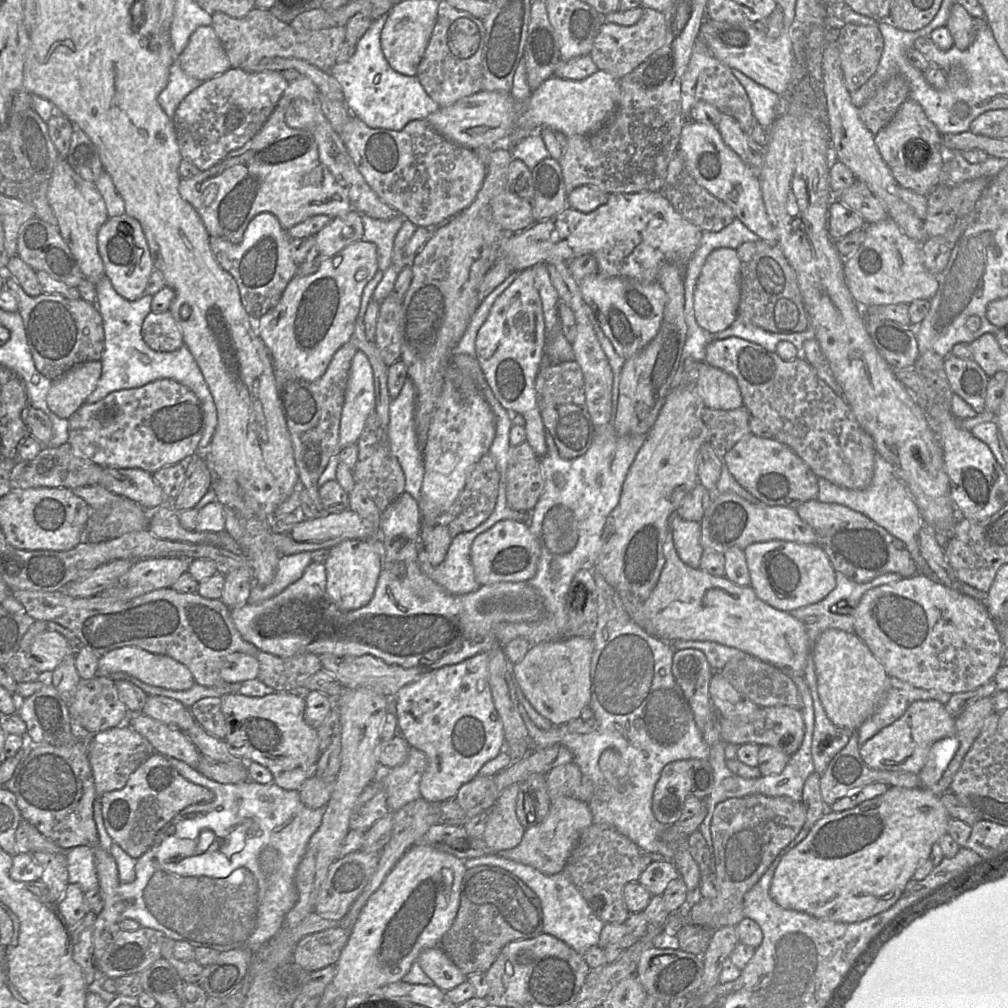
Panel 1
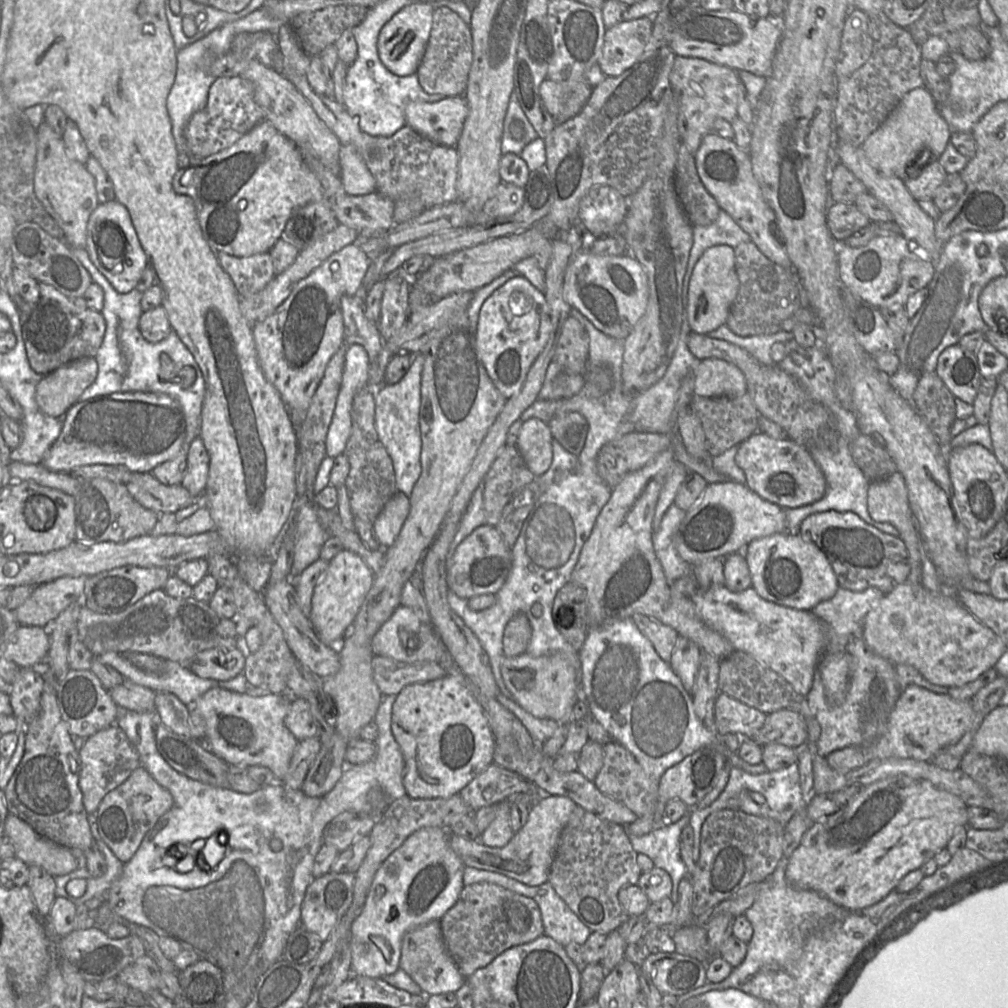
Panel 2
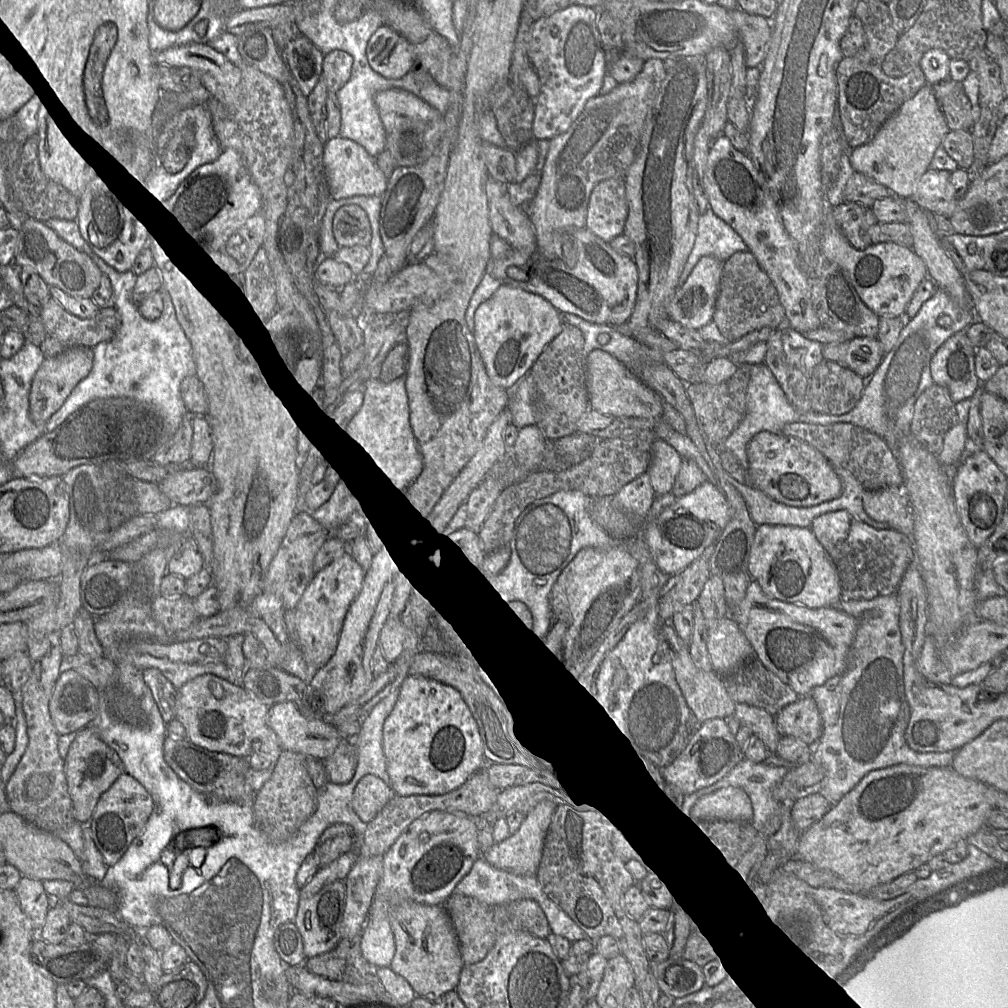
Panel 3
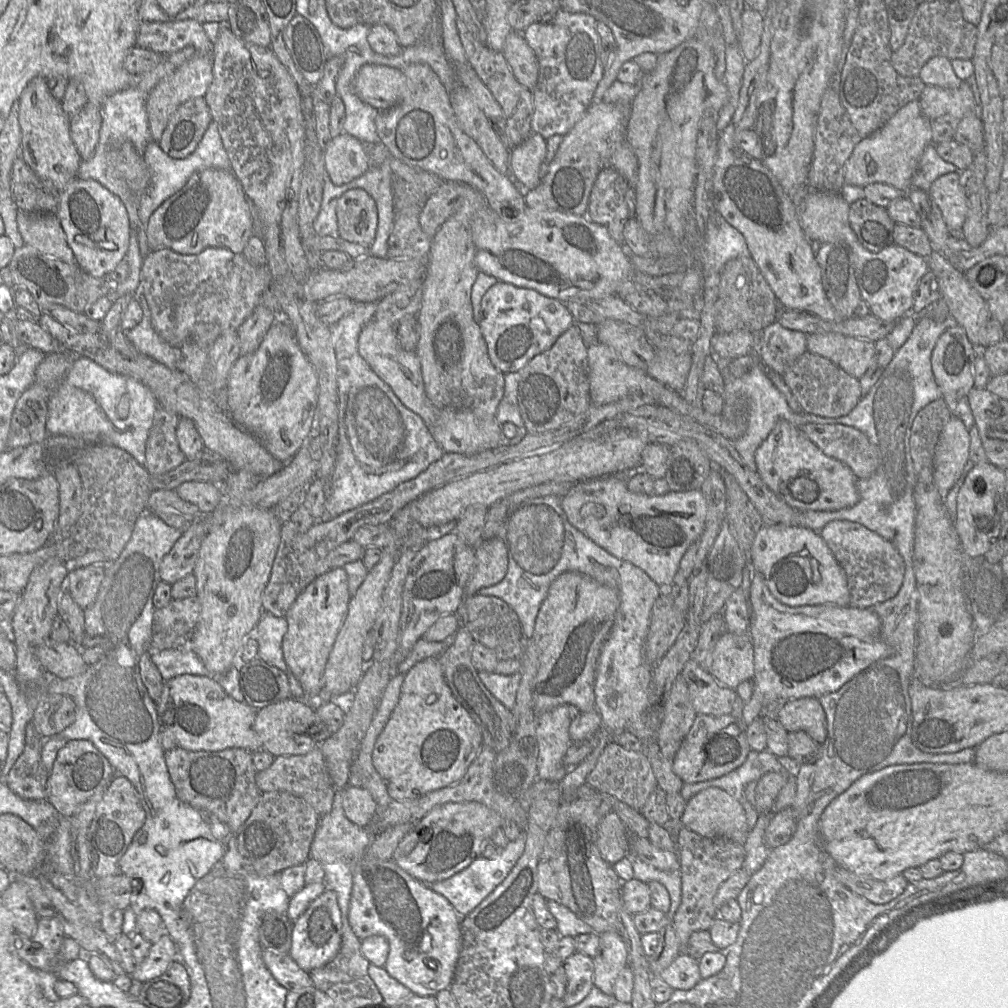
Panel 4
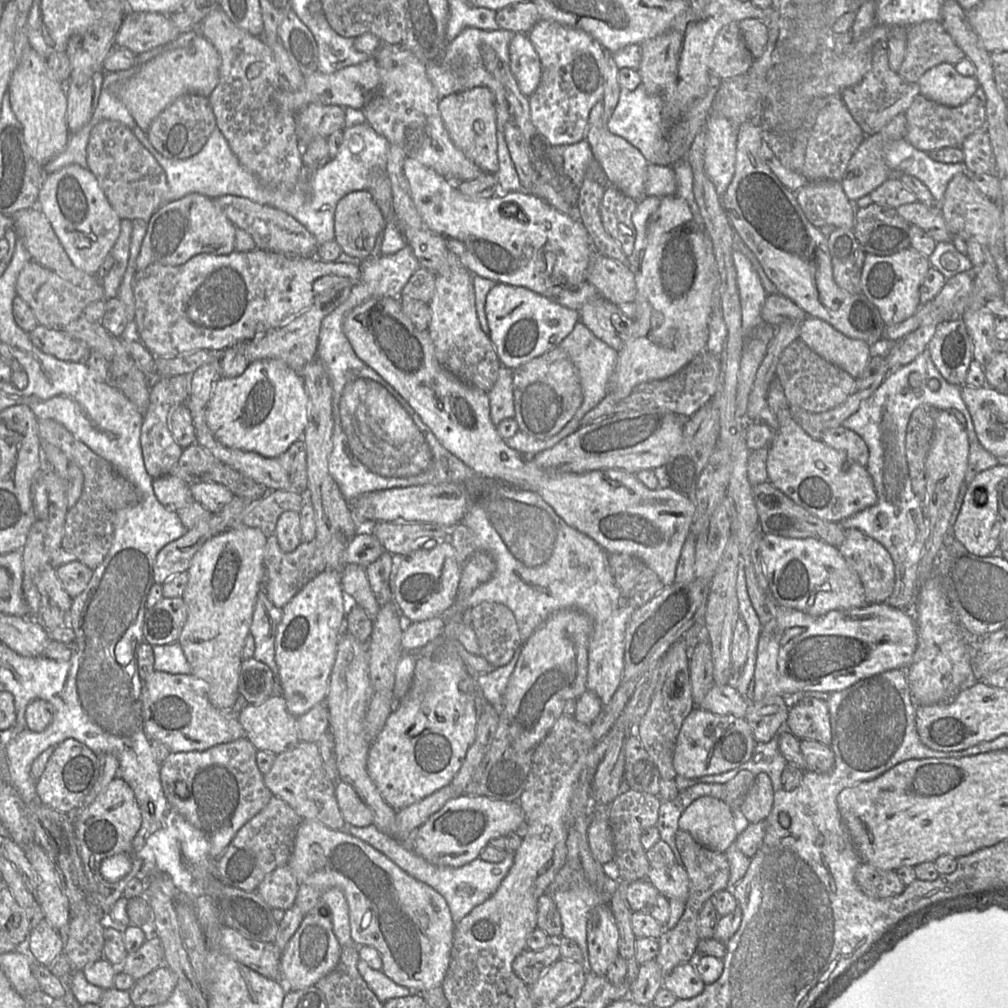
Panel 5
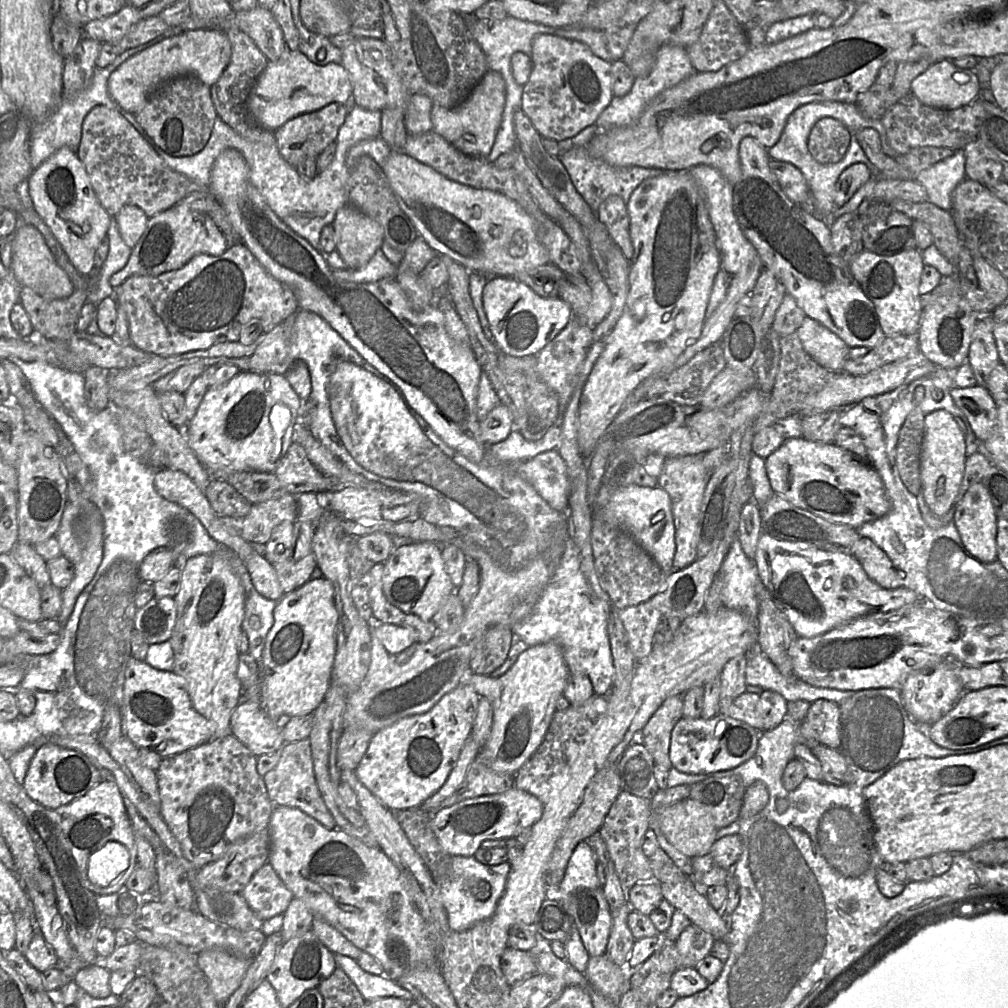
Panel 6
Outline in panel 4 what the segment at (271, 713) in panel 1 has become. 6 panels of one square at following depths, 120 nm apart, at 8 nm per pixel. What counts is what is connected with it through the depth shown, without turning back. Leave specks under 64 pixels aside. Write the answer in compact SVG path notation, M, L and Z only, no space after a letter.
M183 674L167 680L155 704L162 728L170 730L177 746L183 749L216 752L227 748L243 748L255 752L262 748L254 728L257 710L229 696L216 676Z

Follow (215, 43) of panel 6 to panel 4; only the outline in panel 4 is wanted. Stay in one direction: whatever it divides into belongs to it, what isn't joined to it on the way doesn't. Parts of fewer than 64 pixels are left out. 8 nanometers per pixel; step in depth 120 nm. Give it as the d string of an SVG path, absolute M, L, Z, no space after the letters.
M196 53L191 59L176 67L166 77L161 79L151 90L146 111L152 142L157 142L165 130L168 120L176 109L186 101L194 98L204 98L213 80L213 59L211 56Z

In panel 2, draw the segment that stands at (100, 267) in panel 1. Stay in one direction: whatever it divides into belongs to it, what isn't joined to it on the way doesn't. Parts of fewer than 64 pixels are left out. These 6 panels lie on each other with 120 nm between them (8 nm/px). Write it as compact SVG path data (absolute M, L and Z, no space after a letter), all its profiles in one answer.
M45 121L39 125L36 133L35 195L63 230L67 244L85 249L88 220L99 204L94 177L84 164L68 154L63 136L58 135Z

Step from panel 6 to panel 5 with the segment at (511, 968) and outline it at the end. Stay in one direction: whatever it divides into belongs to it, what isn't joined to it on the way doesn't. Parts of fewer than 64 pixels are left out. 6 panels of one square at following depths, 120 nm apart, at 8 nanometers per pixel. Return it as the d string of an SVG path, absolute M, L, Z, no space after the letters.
M552 941L539 951L524 950L514 959L512 969L526 985L531 986L560 958L559 945L556 941Z

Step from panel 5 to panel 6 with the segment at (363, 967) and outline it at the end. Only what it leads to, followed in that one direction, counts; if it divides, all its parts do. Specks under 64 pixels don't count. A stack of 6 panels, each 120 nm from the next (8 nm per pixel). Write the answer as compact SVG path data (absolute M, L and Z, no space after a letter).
M334 954L334 959L336 967L347 974L366 1001L381 997L398 997L413 1001L413 995L408 990L386 975L370 974L360 967L357 960L342 954Z

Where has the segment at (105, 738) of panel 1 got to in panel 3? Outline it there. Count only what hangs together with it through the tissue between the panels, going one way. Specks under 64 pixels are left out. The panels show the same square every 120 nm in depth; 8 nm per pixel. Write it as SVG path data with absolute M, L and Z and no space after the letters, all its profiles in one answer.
M84 728L77 733L64 759L64 772L73 803L73 816L80 823L88 823L101 795L125 773L125 767L117 752L93 729Z

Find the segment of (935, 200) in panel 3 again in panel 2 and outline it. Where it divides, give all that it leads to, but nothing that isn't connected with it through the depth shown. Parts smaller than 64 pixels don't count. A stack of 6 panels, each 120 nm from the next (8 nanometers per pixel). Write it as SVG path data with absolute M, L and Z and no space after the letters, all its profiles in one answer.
M938 159L931 160L922 169L922 173L915 178L909 176L909 167L907 167L907 178L904 184L917 200L932 200L936 190L943 183L947 172L942 167Z

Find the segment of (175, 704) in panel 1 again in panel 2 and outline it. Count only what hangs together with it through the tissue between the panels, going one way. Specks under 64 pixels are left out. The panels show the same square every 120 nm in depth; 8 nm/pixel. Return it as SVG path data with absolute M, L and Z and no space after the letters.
M129 679L110 689L109 693L121 710L155 711L156 692Z

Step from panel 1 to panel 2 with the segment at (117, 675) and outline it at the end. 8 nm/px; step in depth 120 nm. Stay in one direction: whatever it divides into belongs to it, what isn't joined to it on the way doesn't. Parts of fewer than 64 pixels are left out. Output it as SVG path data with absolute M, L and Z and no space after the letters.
M106 652L99 657L100 661L104 664L108 664L115 668L119 673L121 673L125 679L131 680L133 683L136 683L141 686L145 686L155 692L168 692L176 695L181 702L187 706L192 706L194 702L207 692L211 688L220 687L235 691L238 693L245 693L247 689L248 680L245 675L238 674L230 680L213 680L209 678L202 678L193 673L190 668L184 668L179 663L166 660L166 671L163 674L154 674L143 671L142 669L133 665L125 654L118 652Z

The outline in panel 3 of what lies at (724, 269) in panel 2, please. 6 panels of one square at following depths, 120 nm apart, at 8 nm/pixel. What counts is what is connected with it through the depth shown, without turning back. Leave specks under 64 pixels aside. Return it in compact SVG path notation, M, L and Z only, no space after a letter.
M703 256L683 285L678 286L668 305L669 317L699 330L713 320L723 262Z

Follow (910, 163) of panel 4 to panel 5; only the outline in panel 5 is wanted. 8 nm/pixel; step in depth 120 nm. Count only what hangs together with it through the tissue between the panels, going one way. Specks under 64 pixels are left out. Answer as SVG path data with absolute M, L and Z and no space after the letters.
M900 113L881 131L872 136L865 137L852 156L841 181L842 189L850 201L853 202L869 195L874 189L890 178L890 168L886 162L885 146L892 141L903 139L905 132L905 113Z

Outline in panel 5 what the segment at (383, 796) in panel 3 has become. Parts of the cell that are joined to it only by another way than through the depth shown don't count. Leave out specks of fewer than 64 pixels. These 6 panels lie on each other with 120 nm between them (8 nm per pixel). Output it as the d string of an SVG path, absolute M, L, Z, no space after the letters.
M338 781L335 784L336 800L341 814L348 826L366 827L373 823L371 809L361 800L349 784Z

